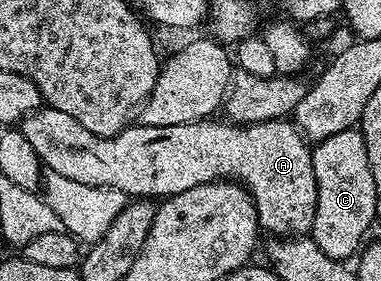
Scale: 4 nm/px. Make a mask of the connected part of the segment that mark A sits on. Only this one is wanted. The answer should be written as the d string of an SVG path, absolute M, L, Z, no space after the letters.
M40 106L21 121L21 130L25 134L25 138L29 138L29 146L33 146L33 150L37 150L39 162L43 165L44 169L47 172L61 174L64 178L73 178L73 182L85 182L85 186L116 188L117 190L126 192L128 197L131 198L156 198L155 196L166 198L173 194L181 194L193 186L201 186L205 183L203 172L211 172L207 174L218 174L220 177L232 182L238 182L250 192L251 197L255 200L255 209L259 215L259 227L264 233L271 232L267 234L275 238L307 236L313 226L313 218L317 214L317 178L313 174L312 149L309 147L303 133L287 118L270 120L269 122L257 122L256 124L233 124L230 122L218 124L217 121L218 119L208 118L206 120L198 120L192 124L182 124L181 126L149 126L148 124L136 123L134 126L124 128L116 136L98 136L97 134L93 134L93 130L85 130L85 126L81 126L81 122L77 122L77 118L72 118L69 114L61 114L61 110L57 110L56 108Z

